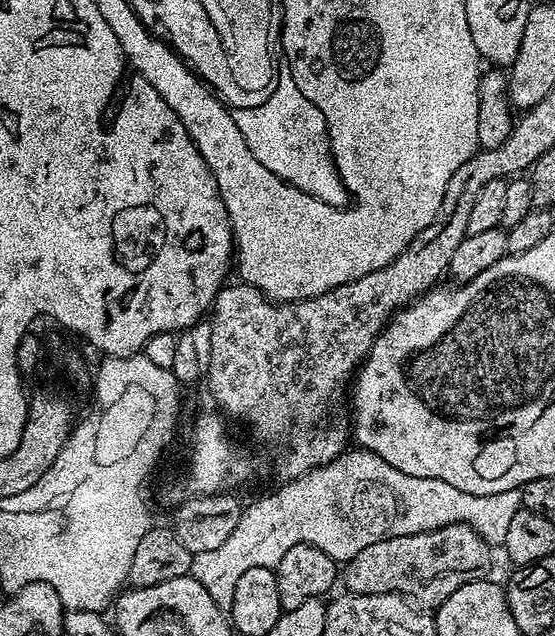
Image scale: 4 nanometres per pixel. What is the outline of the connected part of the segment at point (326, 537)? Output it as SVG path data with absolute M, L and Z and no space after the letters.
M354 448L341 453L336 460L323 467L312 468L299 478L282 483L277 492L247 504L241 511L239 523L230 535L233 548L229 548L229 572L240 580L243 574L258 566L276 569L292 547L305 544L322 550L339 564L359 554L364 547L387 538L405 537L407 534L423 533L445 525L465 524L471 526L490 546L502 545L512 519L523 507L520 489L493 495L466 494L442 479L418 478L404 474L369 449Z

